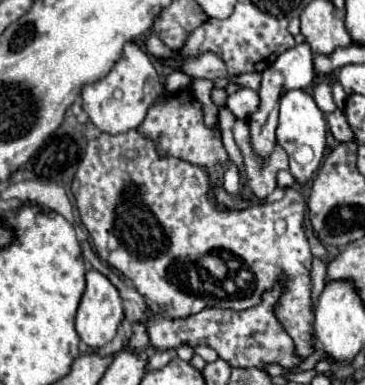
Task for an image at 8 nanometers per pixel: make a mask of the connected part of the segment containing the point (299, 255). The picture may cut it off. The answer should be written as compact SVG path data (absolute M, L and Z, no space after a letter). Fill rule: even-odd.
M137 129L127 135L101 133L97 139L91 139L75 173L71 191L97 255L131 279L135 289L149 303L159 305L167 317L187 317L209 305L229 309L253 307L261 293L275 285L281 273L289 275L285 293L277 307L277 319L293 337L297 353L303 359L313 353L313 307L309 281L313 255L301 229L306 203L299 191L287 189L285 197L275 203L259 203L241 211L221 211L209 199L209 173L205 167L171 155L159 155L157 143Z

